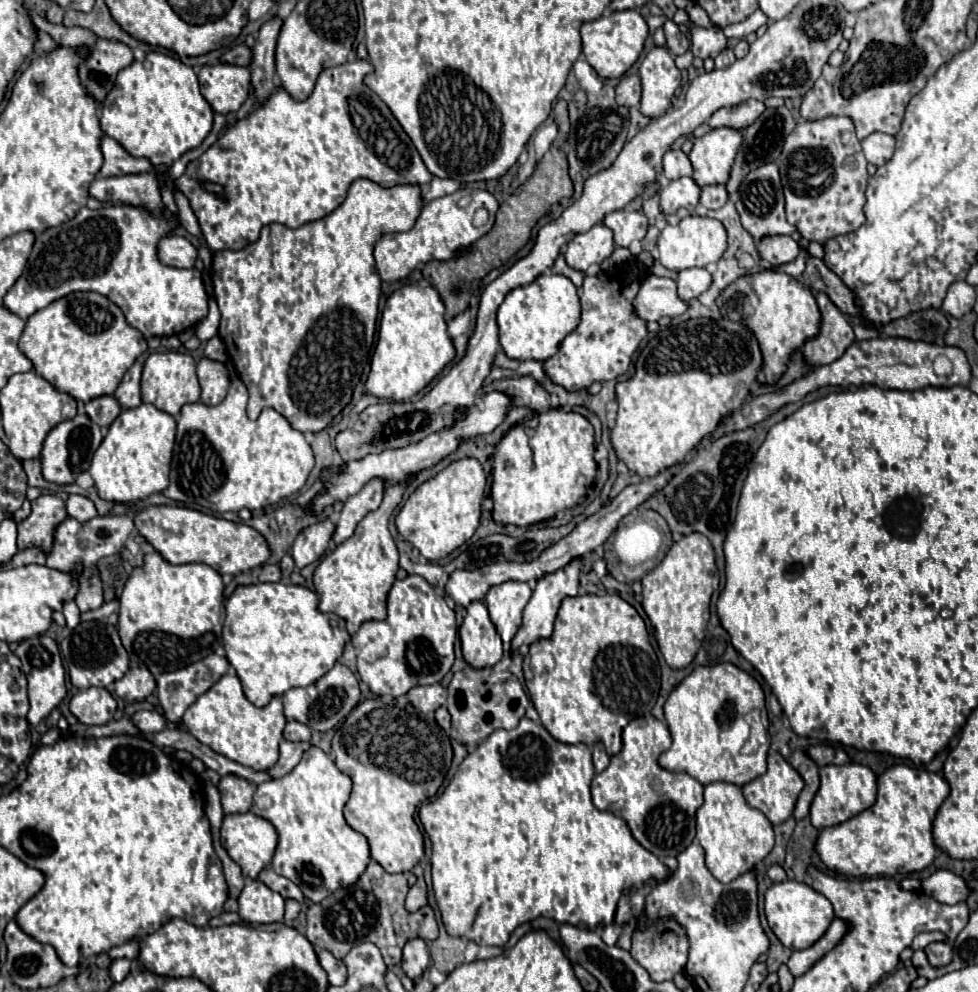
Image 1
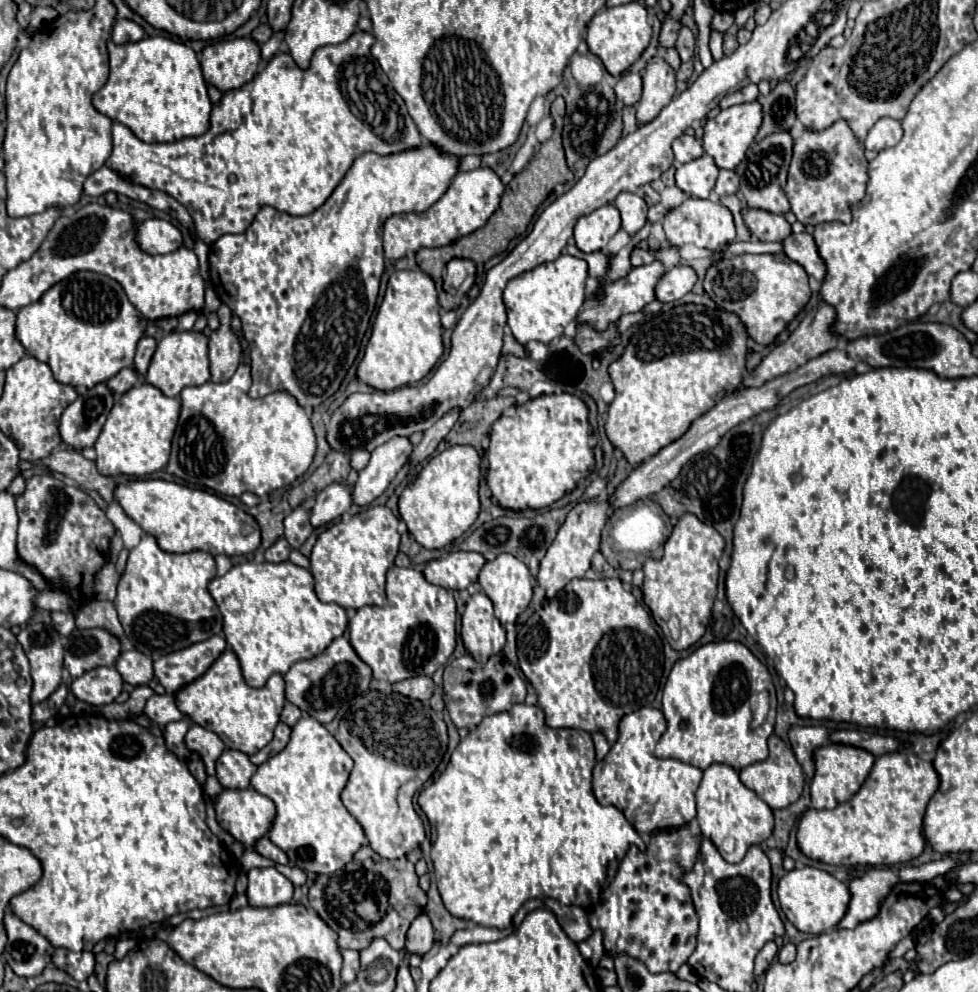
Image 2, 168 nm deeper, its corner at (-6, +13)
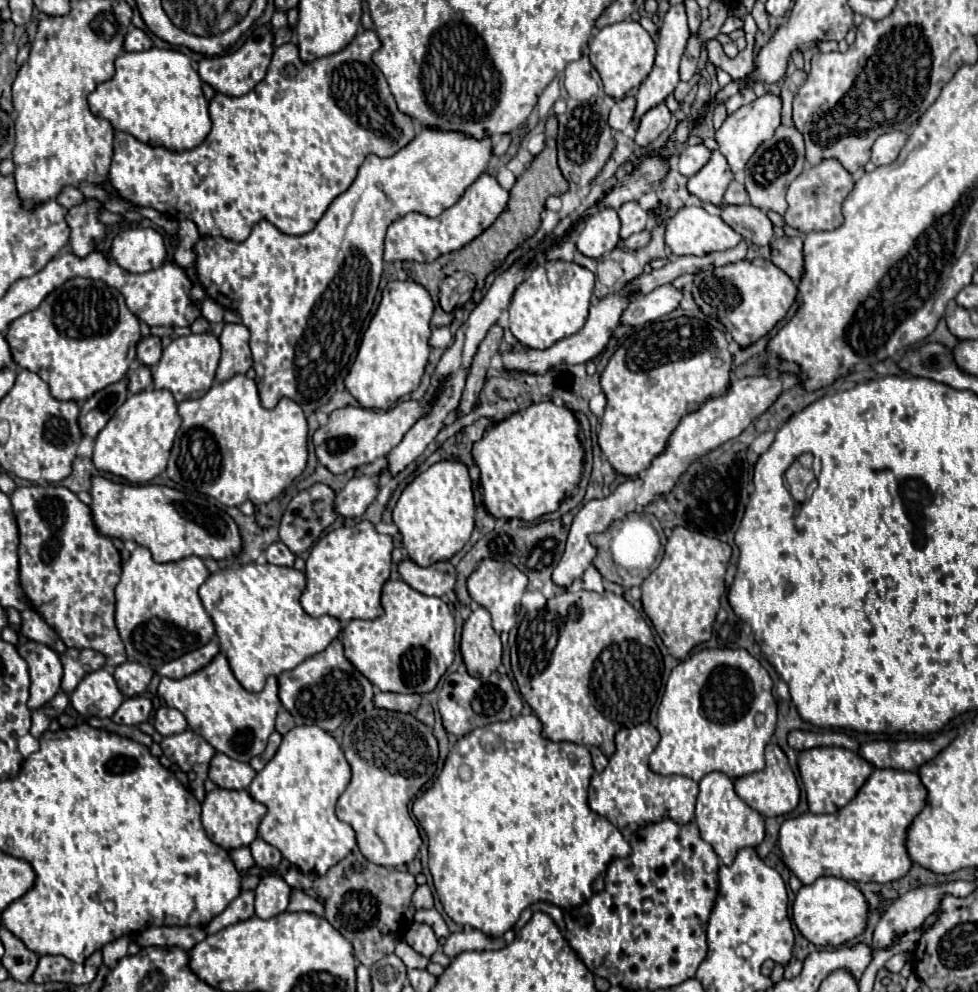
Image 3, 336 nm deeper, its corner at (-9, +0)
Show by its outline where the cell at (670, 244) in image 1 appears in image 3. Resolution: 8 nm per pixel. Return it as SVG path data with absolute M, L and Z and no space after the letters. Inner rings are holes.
M680 207L666 223L666 245L674 255L706 255L712 251L726 251L736 247L742 237L728 227L718 215L710 215L702 207Z

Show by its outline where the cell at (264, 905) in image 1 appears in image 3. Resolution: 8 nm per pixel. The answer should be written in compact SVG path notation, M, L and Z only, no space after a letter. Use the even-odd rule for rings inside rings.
M264 877L256 887L256 915L270 919L286 911L290 901L290 887L280 877Z

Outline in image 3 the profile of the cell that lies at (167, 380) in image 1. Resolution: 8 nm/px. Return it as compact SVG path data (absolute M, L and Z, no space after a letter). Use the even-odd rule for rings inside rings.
M212 331L178 337L164 349L160 363L152 371L154 387L172 391L176 403L186 399L198 399L206 395L206 391L214 385L214 373L216 373L218 361L220 361L220 343Z

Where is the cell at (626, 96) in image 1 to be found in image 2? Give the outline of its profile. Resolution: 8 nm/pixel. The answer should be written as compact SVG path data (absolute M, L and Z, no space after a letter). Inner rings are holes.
M635 72L623 74L621 80L615 86L615 94L627 106L635 106L639 102L639 98L641 98L641 76L635 74Z

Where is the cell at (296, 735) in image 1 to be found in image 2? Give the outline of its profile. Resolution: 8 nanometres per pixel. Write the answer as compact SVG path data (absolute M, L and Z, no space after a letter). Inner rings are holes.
M287 702L285 708L283 708L283 714L281 714L281 720L283 720L285 724L289 724L289 726L295 726L301 716L303 716L303 712L301 712L297 706L293 706L293 704Z

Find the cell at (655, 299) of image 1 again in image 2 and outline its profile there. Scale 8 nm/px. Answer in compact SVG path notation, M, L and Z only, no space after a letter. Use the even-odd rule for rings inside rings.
M655 260L647 266L639 266L639 268L633 268L625 278L621 280L615 280L615 282L609 282L605 286L605 298L603 300L591 300L587 298L585 300L585 306L583 310L579 312L577 316L577 322L583 322L583 324L591 324L595 326L597 330L603 330L607 328L611 322L615 322L617 318L621 318L623 314L629 314L629 312L641 312L649 302L653 302L657 298L655 294L655 288L657 288L657 282L661 280L661 274L665 274L665 266Z

